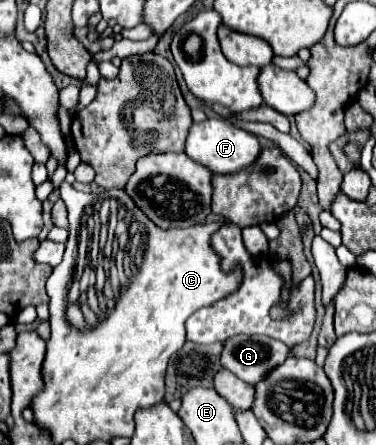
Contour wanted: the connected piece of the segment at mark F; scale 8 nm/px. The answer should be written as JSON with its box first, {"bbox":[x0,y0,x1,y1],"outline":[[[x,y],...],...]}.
{"bbox":[185,117,261,173],"outline":[[[211,117],[201,123],[193,123],[189,129],[187,149],[185,149],[185,153],[193,161],[209,167],[213,173],[239,171],[241,167],[247,167],[249,163],[253,163],[253,159],[257,159],[259,151],[261,151],[261,143],[259,143],[257,135],[251,135],[251,133],[247,133],[247,131],[243,131],[243,129],[239,129],[219,117]]]}

